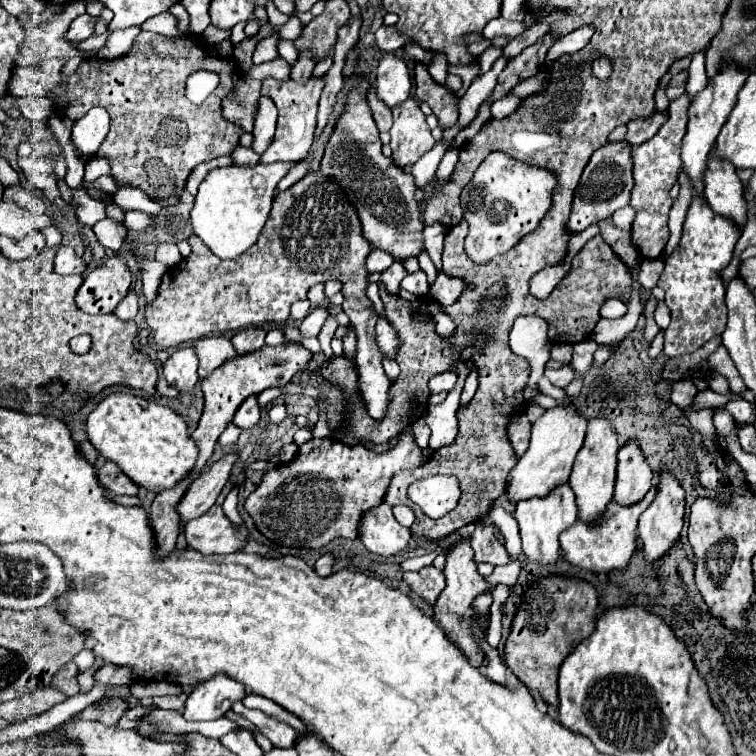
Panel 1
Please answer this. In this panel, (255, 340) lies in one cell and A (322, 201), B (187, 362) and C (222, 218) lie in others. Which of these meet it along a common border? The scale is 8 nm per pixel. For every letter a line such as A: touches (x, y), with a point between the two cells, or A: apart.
A: touches (251, 326)
B: apart
C: apart

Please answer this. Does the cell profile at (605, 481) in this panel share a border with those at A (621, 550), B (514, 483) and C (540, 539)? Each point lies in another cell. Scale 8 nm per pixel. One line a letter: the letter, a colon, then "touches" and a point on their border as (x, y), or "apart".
A: touches (599, 518)
B: touches (578, 452)
C: touches (575, 499)

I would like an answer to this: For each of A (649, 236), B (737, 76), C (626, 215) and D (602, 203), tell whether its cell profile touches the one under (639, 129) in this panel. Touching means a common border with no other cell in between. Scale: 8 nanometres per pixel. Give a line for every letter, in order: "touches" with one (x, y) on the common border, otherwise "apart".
A: touches (656, 133)
B: apart
C: apart
D: touches (629, 143)

